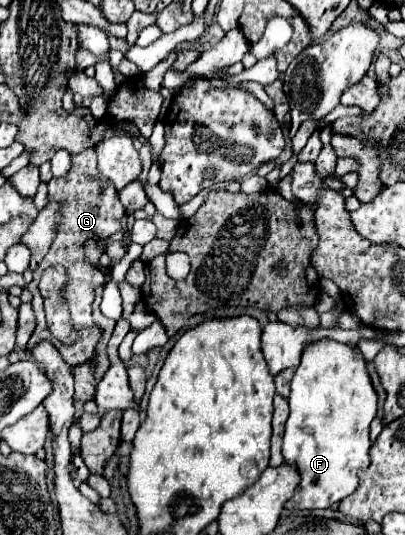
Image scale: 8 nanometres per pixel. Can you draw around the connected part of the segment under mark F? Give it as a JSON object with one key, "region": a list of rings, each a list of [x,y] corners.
{"region":[[[319,340],[309,346],[291,380],[289,418],[285,422],[283,458],[295,466],[301,482],[291,498],[297,510],[329,508],[359,486],[359,472],[369,466],[369,424],[377,414],[377,394],[357,346]]]}

